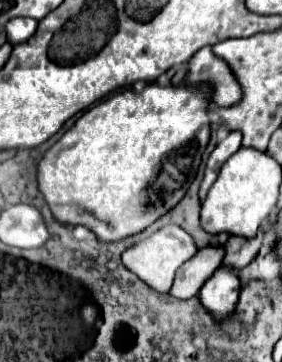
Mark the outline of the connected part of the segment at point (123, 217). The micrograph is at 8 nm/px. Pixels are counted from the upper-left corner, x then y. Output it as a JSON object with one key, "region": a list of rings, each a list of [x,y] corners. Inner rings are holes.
{"region":[[[148,83],[148,85],[144,87],[144,91],[140,91],[140,93],[136,93],[134,89],[124,89],[124,91],[120,91],[120,93],[114,93],[114,95],[110,95],[110,97],[106,97],[104,101],[92,105],[90,109],[86,109],[86,111],[82,113],[82,117],[44,153],[44,157],[42,157],[40,163],[38,163],[38,173],[36,173],[38,187],[40,187],[40,193],[44,195],[44,199],[46,199],[48,207],[50,207],[50,211],[52,211],[52,217],[54,217],[58,223],[62,223],[62,225],[74,225],[74,227],[76,227],[76,225],[86,225],[86,227],[96,235],[96,239],[102,241],[102,243],[116,243],[116,241],[122,241],[122,239],[132,237],[132,235],[136,235],[136,233],[142,233],[148,225],[152,225],[156,219],[160,219],[164,213],[168,213],[168,211],[186,195],[186,189],[190,187],[190,183],[192,183],[192,179],[194,179],[194,175],[196,175],[196,169],[198,169],[198,165],[200,165],[200,157],[202,157],[202,153],[204,153],[204,149],[206,149],[206,145],[208,145],[208,139],[210,139],[210,119],[208,119],[208,115],[206,115],[206,107],[208,107],[208,87],[188,87],[188,85],[180,85],[180,87],[172,87],[172,85],[160,87],[158,83]],[[168,155],[170,155],[170,169],[174,167],[174,171],[178,173],[178,175],[176,175],[176,181],[180,181],[180,185],[176,185],[178,189],[172,191],[170,195],[166,195],[164,199],[160,199],[156,205],[150,205],[150,203],[148,203],[150,187],[152,187],[152,183],[156,181],[156,177],[160,175],[162,163],[168,159]]]}

